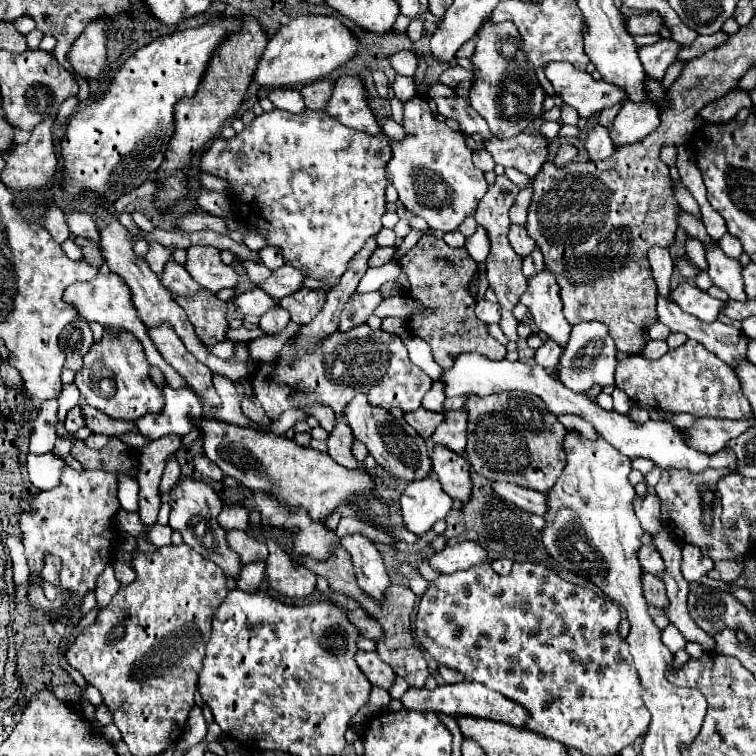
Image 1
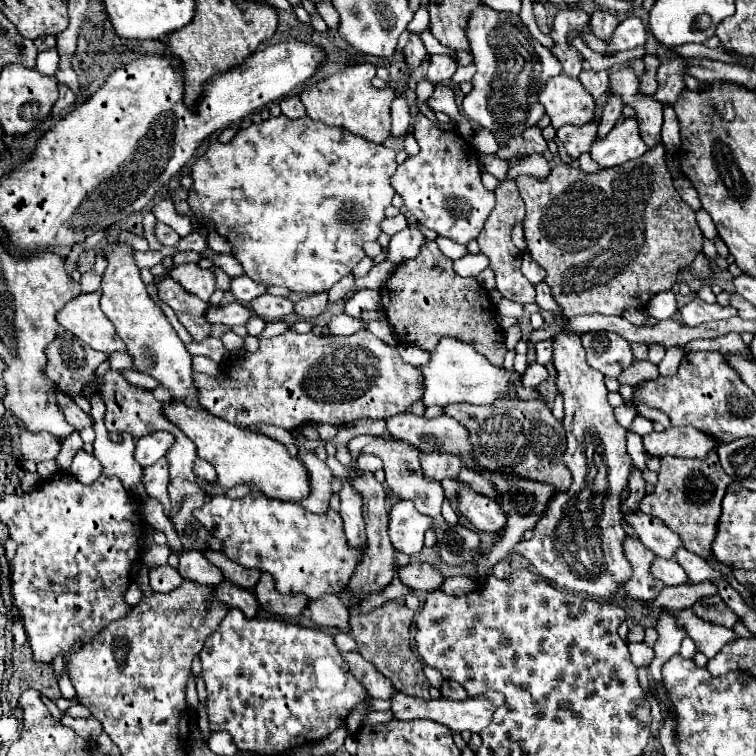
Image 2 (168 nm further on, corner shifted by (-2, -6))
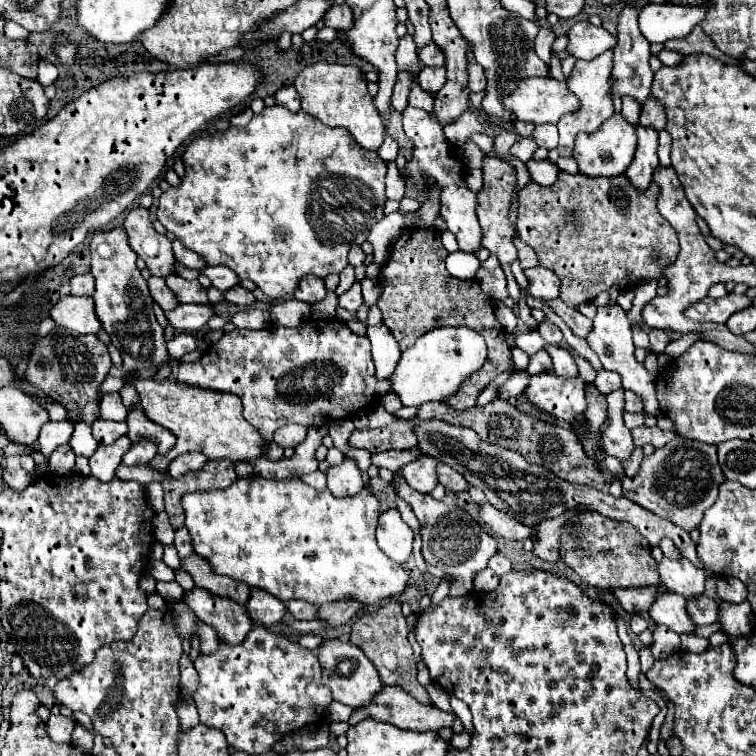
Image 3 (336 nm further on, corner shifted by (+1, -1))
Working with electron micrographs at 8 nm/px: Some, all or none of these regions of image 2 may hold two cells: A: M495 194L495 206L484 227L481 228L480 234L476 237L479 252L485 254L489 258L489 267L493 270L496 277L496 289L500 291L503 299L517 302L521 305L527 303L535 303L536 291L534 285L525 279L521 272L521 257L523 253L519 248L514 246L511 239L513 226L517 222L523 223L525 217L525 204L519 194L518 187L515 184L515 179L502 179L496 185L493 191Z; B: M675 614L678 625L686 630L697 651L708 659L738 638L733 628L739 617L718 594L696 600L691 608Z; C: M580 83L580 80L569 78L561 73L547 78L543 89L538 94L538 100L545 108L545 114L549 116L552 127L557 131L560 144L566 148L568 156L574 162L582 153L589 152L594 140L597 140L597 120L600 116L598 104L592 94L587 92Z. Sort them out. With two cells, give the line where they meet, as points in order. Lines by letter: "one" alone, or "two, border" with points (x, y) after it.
A: one
B: two, border (691, 608), (691, 611), (700, 618), (732, 629)
C: two, border (596, 120), (582, 125), (565, 124), (556, 130)

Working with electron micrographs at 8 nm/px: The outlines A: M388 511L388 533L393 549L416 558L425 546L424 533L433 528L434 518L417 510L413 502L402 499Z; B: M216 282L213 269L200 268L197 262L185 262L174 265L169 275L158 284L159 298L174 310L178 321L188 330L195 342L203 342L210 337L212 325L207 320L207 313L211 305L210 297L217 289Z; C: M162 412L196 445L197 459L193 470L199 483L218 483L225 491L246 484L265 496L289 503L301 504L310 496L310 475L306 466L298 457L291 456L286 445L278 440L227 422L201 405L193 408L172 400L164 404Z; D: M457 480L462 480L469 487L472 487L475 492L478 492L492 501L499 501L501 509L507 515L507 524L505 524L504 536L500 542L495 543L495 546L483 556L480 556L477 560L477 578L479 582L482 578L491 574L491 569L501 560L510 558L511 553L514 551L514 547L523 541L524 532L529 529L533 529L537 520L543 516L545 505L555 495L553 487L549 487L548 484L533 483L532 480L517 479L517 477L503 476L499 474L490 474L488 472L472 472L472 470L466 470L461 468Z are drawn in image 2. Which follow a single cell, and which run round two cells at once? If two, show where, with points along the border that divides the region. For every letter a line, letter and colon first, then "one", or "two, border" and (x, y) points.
A: one
B: two, border (169, 274), (193, 295), (208, 302)
C: two, border (197, 458), (205, 459), (213, 466), (217, 482)
D: two, border (484, 472), (499, 493), (499, 501)

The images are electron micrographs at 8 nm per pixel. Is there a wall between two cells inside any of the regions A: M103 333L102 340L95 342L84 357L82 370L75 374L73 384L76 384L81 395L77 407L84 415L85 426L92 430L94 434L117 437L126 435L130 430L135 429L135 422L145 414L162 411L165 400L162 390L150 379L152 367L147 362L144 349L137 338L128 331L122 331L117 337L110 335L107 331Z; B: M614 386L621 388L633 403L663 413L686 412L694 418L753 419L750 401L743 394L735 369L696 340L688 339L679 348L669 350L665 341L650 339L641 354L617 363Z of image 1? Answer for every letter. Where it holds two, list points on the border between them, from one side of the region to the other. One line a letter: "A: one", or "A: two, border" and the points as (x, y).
A: two, border (81, 399), (113, 419), (128, 420), (134, 423)
B: two, border (669, 351), (656, 359), (640, 355)

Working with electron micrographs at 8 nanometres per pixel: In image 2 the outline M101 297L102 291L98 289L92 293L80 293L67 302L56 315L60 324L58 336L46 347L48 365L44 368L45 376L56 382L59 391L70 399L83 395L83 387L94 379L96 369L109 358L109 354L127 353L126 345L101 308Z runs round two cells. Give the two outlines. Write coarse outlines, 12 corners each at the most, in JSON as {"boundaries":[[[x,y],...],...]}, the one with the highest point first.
{"boundaries":[[[101,289],[59,310],[60,328],[94,350],[126,355],[101,308]],[[63,328],[45,376],[70,399],[109,358]]]}

